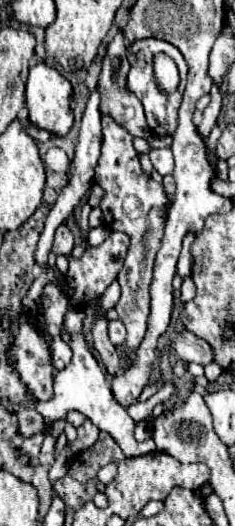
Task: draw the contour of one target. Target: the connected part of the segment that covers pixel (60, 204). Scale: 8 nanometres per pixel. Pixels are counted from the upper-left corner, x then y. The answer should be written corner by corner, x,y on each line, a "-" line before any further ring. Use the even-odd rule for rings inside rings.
94,91
90,95
90,101
86,105
86,111
82,115
82,127
80,127
80,141
76,145
76,157
72,161
72,173
70,173
70,181
68,185
62,189
62,193
58,195
54,207
50,209
48,217
46,217
46,225
44,225
44,231
40,235
40,241
38,241
38,249
36,249
36,261
46,267
46,261
48,261
48,253
52,249
52,239
54,239
54,231
58,225
64,223
64,219
74,211
74,207
82,201
82,197
88,195
92,183
94,183
94,167
96,167
96,161
100,157
100,143
102,143
102,131
100,131
100,111
98,111
98,103
100,103
100,95
98,91

